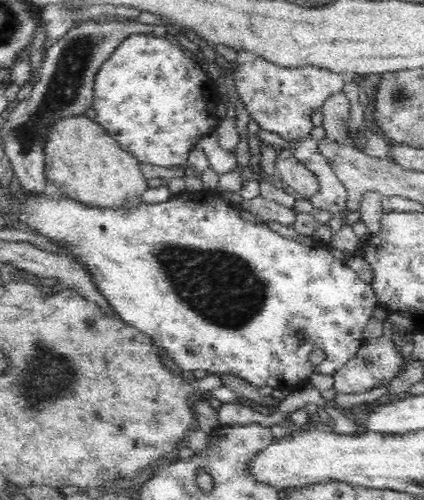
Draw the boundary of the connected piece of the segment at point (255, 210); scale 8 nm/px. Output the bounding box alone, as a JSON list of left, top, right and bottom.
[236,196,297,232]

